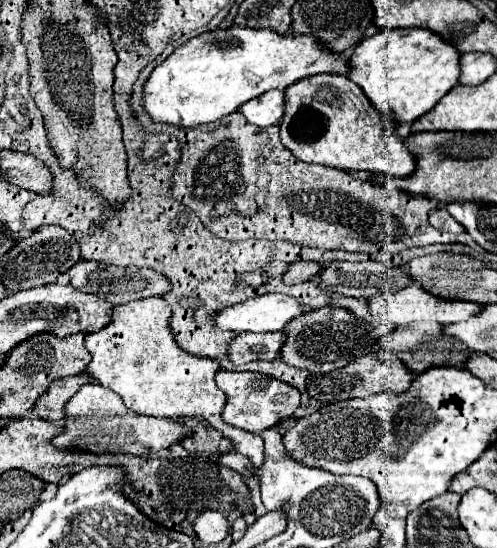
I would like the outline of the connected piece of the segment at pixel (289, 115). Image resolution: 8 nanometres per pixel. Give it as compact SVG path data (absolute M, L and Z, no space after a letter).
M318 74L312 78L302 78L284 90L284 118L280 122L282 144L300 160L332 166L338 170L364 170L364 172L382 172L392 178L402 178L414 172L416 164L408 148L402 144L402 138L392 134L392 122L380 116L358 84L340 74Z

